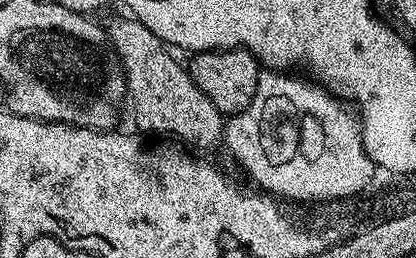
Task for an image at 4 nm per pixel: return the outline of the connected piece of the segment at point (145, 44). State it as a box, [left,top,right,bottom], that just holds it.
[106,16,226,150]

